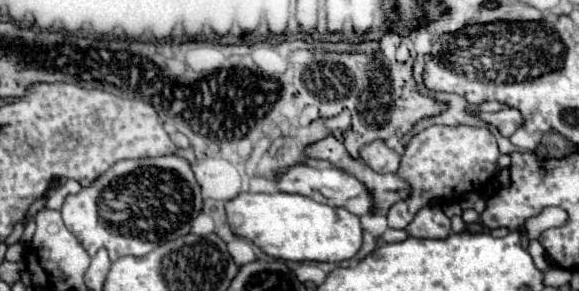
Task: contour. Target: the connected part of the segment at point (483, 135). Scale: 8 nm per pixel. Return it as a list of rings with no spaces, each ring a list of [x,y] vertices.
[[[427,127],[417,133],[405,147],[401,167],[397,175],[413,183],[413,195],[401,203],[395,203],[389,213],[391,229],[405,229],[419,209],[429,203],[457,201],[469,191],[481,191],[497,177],[497,141],[489,129],[483,127]]]

